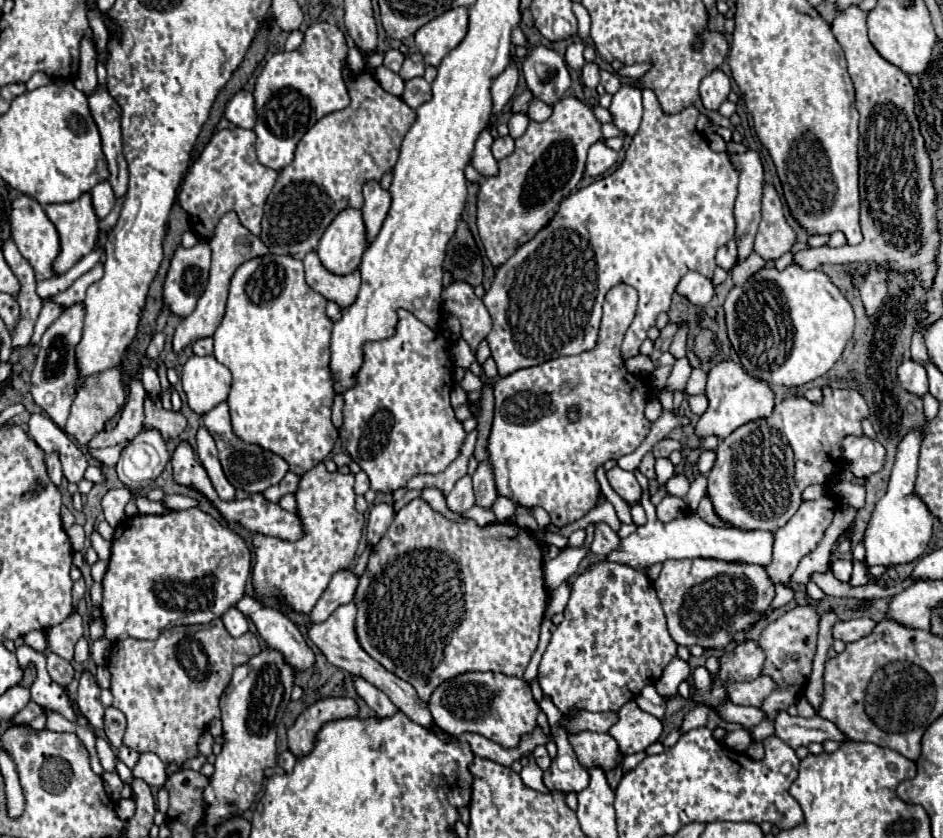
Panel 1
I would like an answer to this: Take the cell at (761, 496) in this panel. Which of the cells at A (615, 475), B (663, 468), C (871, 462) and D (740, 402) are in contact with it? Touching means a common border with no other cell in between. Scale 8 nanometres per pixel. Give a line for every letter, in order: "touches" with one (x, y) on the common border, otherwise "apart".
A: apart
B: apart
C: touches (841, 444)
D: touches (751, 421)

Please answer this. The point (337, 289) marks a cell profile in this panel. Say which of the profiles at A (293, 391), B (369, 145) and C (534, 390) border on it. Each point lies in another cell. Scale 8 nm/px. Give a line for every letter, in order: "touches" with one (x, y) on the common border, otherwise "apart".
A: touches (310, 285)
B: touches (307, 253)
C: apart

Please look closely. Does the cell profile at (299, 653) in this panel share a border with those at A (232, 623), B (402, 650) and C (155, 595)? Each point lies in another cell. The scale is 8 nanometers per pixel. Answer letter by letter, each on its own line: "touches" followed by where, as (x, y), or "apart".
A: touches (241, 612)
B: apart
C: touches (239, 599)

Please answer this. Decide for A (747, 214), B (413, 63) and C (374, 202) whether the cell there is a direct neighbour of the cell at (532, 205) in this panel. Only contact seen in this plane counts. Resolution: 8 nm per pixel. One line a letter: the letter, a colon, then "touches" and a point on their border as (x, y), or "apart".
A: apart
B: apart
C: apart

